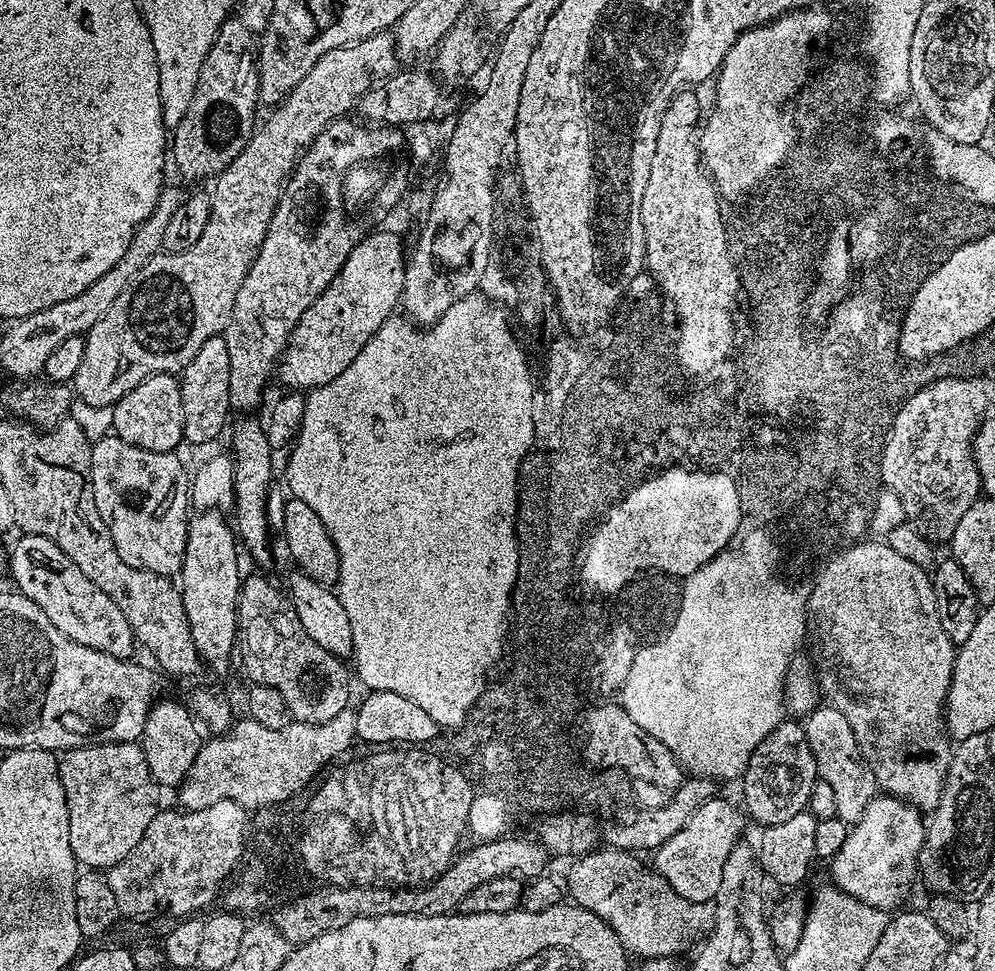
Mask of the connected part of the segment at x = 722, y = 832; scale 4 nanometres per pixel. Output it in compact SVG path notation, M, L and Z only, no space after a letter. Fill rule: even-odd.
M713 798L707 800L696 813L682 826L672 846L663 849L664 856L668 860L680 860L670 873L670 881L674 890L694 903L709 903L714 901L716 895L721 895L724 888L724 867L734 850L734 846L741 839L740 836L740 812L732 804L724 800Z

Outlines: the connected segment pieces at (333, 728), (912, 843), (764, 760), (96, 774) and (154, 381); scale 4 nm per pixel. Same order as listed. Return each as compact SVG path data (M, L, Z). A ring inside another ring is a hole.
M346 707L334 718L321 724L293 722L282 729L268 729L253 718L246 718L241 724L235 723L231 730L212 738L216 740L209 739L205 743L200 759L188 773L188 779L179 785L180 804L185 809L194 809L220 799L233 798L249 808L257 801L274 800L282 793L284 786L299 784L306 778L312 780L323 764L328 764L335 756L342 755L351 746L352 739L357 739L356 721L357 713L351 707Z
M883 794L877 798L869 799L868 806L861 814L859 820L855 821L848 829L846 842L842 844L842 850L831 857L832 880L835 887L840 888L846 894L850 894L869 904L872 908L889 910L899 909L904 899L912 892L912 883L922 868L922 853L926 839L926 820L920 817L918 809L904 798L897 798L891 794Z
M781 722L756 748L748 768L744 771L744 804L748 812L760 826L786 822L794 814L805 811L810 802L810 794L818 783L815 754L804 733L803 723Z
M139 743L90 744L69 748L59 761L64 792L68 795L70 842L77 861L88 870L109 870L121 865L142 842L147 828L153 822L160 800L161 785L157 784L148 765L148 759Z
M167 372L146 378L112 408L112 428L115 435L139 448L155 452L179 449L179 444L184 440L184 423L187 420L189 423L185 385L175 375Z

